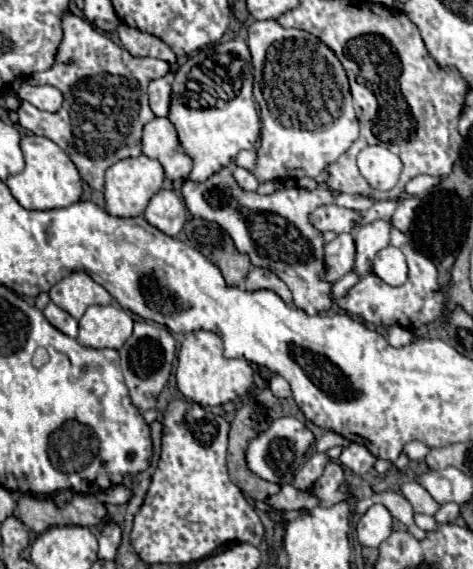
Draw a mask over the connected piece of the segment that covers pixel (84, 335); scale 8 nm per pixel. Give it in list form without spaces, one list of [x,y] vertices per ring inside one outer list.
[[[90,306],[80,318],[78,342],[88,348],[122,348],[132,336],[132,318],[116,306]]]

